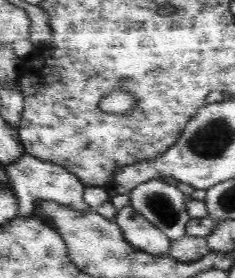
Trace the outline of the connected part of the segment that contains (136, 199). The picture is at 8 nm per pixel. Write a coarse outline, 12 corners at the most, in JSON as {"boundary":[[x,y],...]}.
{"boundary":[[156,178],[128,195],[132,209],[180,239],[192,198]]}

